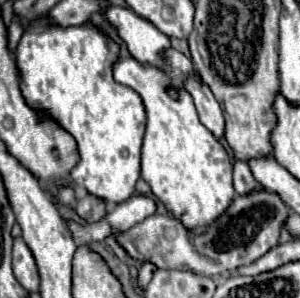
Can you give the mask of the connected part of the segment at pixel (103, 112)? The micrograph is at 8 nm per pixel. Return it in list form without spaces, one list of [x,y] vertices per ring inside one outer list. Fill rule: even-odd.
[[[46,16],[36,20],[28,28],[28,32],[24,32],[16,50],[16,66],[24,100],[38,114],[38,118],[48,118],[56,122],[76,140],[80,160],[70,170],[70,180],[106,204],[122,204],[136,192],[136,182],[140,178],[140,146],[146,124],[146,112],[140,96],[132,88],[116,84],[112,78],[112,64],[116,62],[116,58],[118,44],[100,34],[96,28],[60,28],[52,24]]]

